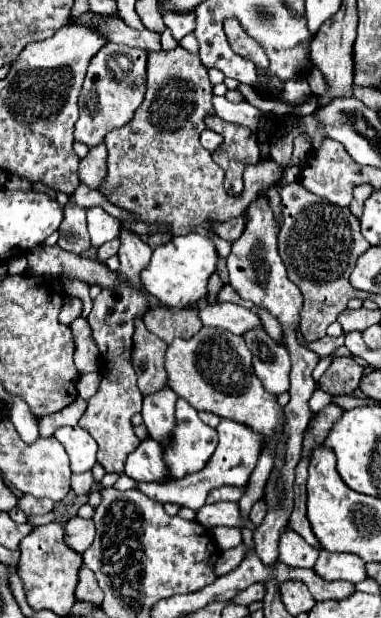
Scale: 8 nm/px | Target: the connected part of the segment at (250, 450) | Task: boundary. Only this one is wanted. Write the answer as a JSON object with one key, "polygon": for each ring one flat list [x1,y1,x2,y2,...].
{"polygon":[[220,419,220,425,216,427,220,441,218,447,214,451,214,455,210,457,208,465,200,471,200,473,192,473,184,479,174,479,174,481,166,481,166,485,156,485,156,483,138,483,138,489,152,497,154,501,160,503,178,503,184,507,197,510,205,504,206,495,212,489,224,487,224,485,234,485,234,487,242,487,248,483,250,473,254,471,258,457,260,457,260,445,262,445,262,437,258,433,252,433,252,429,248,429,246,425,240,425,232,419]]}

